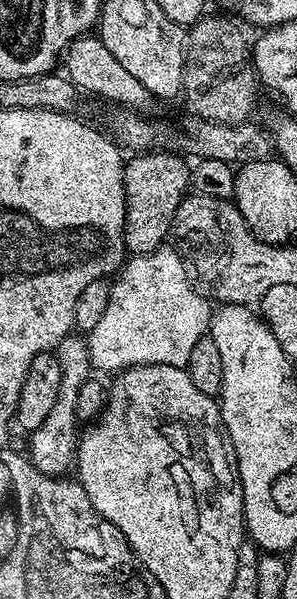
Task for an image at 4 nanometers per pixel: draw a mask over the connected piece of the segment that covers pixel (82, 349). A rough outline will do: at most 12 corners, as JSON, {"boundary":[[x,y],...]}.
{"boundary":[[81,335],[58,344],[62,381],[28,459],[65,477],[80,452],[80,386],[91,379]]}

